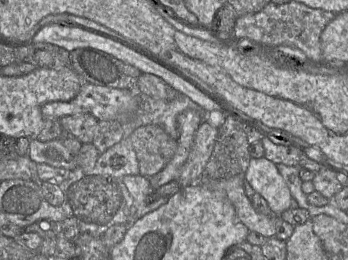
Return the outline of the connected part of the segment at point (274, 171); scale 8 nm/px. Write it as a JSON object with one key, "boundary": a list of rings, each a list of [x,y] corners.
{"boundary":[[[265,157],[251,158],[244,177],[276,216],[290,208],[292,195],[275,163]]]}

